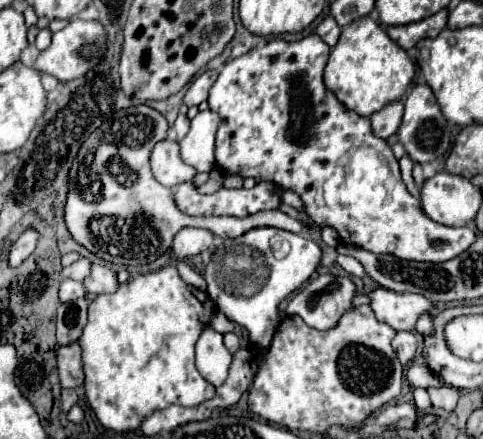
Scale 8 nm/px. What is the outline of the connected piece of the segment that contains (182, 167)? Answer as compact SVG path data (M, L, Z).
M158 142L150 156L152 172L160 184L166 188L174 188L184 182L192 182L196 176L196 168L188 166L180 158L180 146L178 142Z

